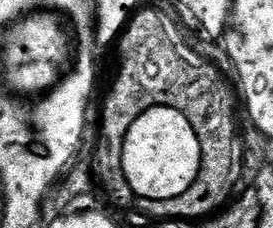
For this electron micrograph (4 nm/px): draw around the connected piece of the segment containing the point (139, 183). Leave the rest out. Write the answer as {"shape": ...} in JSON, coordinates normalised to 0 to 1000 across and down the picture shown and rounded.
{"shape":[[[549,474],[502,513],[458,601],[451,741],[469,811],[509,873],[663,864],[729,754],[736,636],[707,548],[641,474]]]}

